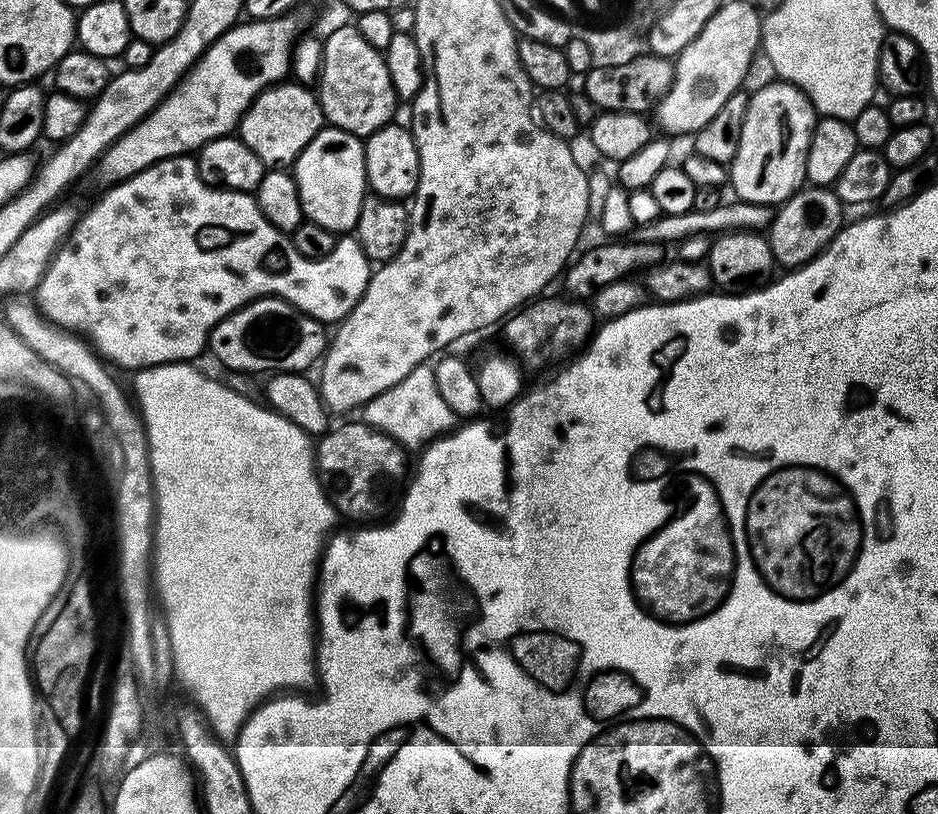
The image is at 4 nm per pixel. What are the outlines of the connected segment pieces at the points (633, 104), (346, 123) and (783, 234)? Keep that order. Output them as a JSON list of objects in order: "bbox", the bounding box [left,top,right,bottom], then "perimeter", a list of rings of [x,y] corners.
[{"bbox":[582,52,675,113],"perimeter":[[[640,52],[623,60],[626,61],[618,66],[598,64],[590,68],[583,77],[582,90],[595,102],[597,109],[647,113],[646,110],[651,111],[672,85],[675,63],[651,52]]]},{"bbox":[318,24,398,138],"perimeter":[[[352,24],[331,29],[323,37],[323,41],[324,61],[318,70],[318,76],[320,76],[318,99],[325,121],[331,127],[341,128],[361,138],[367,138],[370,134],[374,134],[374,130],[393,123],[394,118],[388,115],[388,112],[392,113],[394,117],[397,115],[398,101],[394,82],[390,82],[390,70],[384,72],[386,68],[384,53],[379,52],[374,46],[370,46],[370,42],[366,42],[366,38],[362,38],[360,31]]]},{"bbox":[766,186,846,270],"perimeter":[[[805,186],[784,201],[772,213],[772,223],[766,228],[766,237],[775,263],[781,269],[791,270],[809,264],[827,248],[846,223],[846,205],[836,197],[831,187]]]}]

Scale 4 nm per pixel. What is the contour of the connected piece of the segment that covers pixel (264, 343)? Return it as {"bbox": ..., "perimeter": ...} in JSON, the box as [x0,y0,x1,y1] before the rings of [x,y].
{"bbox":[210,296,329,374],"perimeter":[[[265,296],[253,300],[251,304],[245,304],[237,312],[232,312],[218,326],[212,329],[210,337],[210,352],[213,352],[222,363],[236,372],[264,372],[263,374],[275,374],[278,372],[307,373],[312,363],[323,357],[329,343],[329,333],[321,321],[307,316],[305,312],[299,312],[292,304],[275,296]]]}

